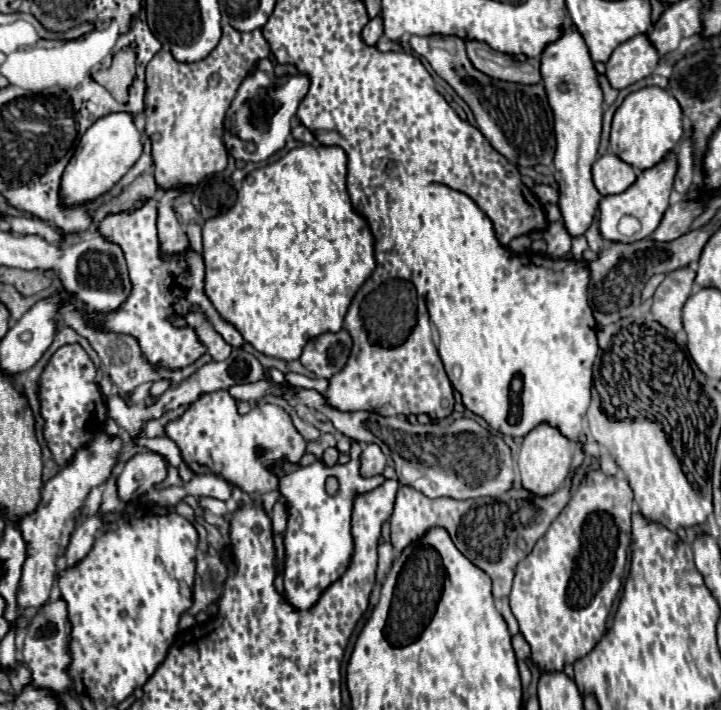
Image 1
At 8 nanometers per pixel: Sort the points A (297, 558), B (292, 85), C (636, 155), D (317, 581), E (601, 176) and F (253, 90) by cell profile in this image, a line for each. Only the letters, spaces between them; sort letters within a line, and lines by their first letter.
A D
B F
C
E

